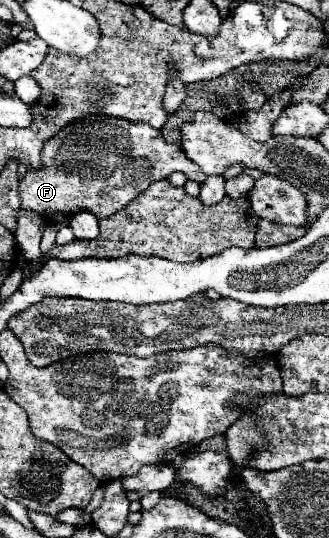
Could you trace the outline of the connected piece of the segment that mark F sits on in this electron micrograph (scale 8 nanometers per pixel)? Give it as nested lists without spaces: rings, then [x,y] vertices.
[[[96,114],[96,116],[86,116],[80,122],[70,122],[70,126],[60,128],[56,136],[48,138],[42,150],[42,166],[38,170],[28,170],[24,178],[20,180],[18,190],[20,190],[22,208],[36,212],[50,226],[54,226],[56,214],[72,216],[80,210],[88,210],[98,220],[104,220],[110,214],[116,214],[118,210],[122,210],[152,182],[164,180],[170,176],[170,172],[176,172],[176,170],[184,172],[188,180],[196,180],[200,184],[206,180],[202,170],[192,160],[188,160],[178,146],[166,142],[160,130],[154,130],[146,122],[128,122],[122,118]]]

